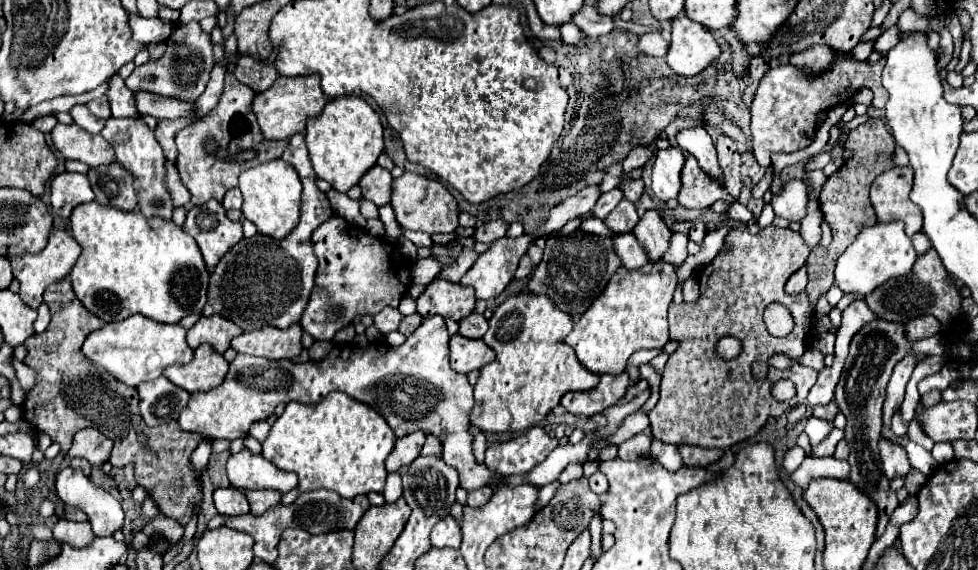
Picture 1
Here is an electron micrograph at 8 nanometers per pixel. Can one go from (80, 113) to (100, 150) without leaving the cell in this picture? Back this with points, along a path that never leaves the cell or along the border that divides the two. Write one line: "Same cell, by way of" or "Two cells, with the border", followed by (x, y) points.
Two cells, with the border (73, 124), (79, 125), (80, 127), (82, 127), (82, 129), (85, 129), (90, 133), (100, 134)

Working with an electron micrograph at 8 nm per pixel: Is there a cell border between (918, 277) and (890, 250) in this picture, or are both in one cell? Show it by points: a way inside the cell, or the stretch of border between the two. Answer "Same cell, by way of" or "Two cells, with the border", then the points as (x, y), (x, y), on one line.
Two cells, with the border (866, 296), (884, 283), (887, 283), (890, 279), (907, 275), (912, 271), (912, 267), (919, 255)

